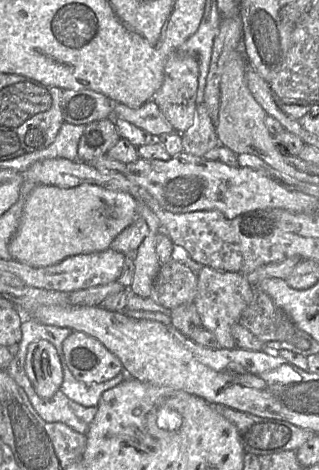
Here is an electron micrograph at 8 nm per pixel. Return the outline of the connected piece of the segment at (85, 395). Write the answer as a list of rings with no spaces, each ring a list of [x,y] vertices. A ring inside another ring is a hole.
[[[61,363],[63,372],[63,381],[59,391],[65,394],[72,401],[85,406],[97,407],[102,394],[128,379],[129,373],[123,370],[114,378],[101,383],[81,382],[72,375],[66,363]]]

